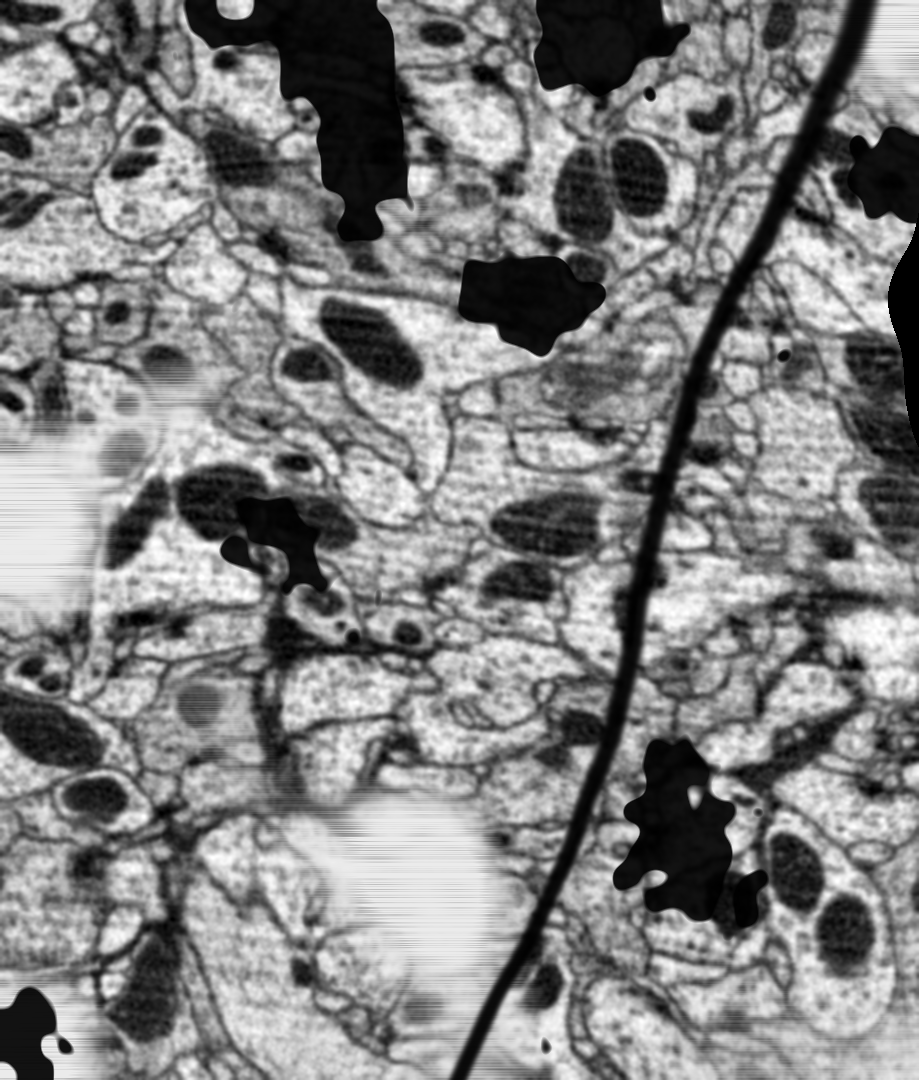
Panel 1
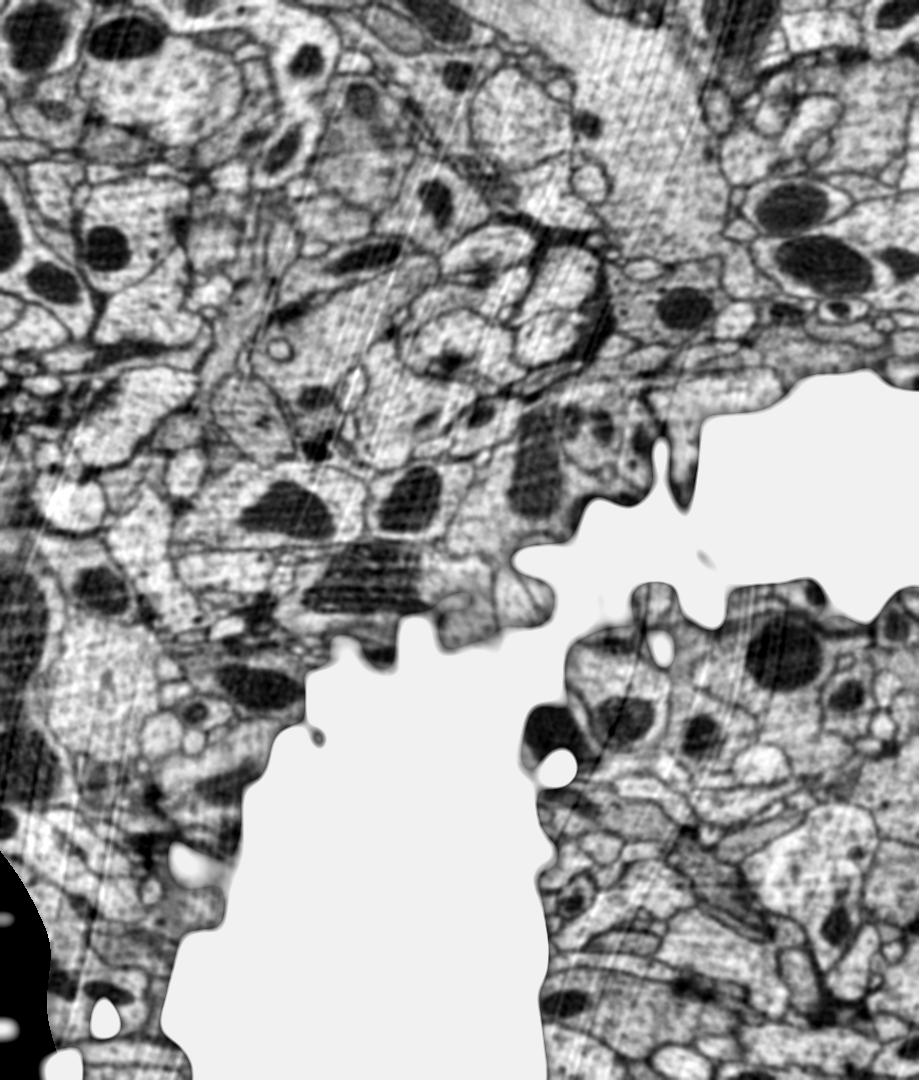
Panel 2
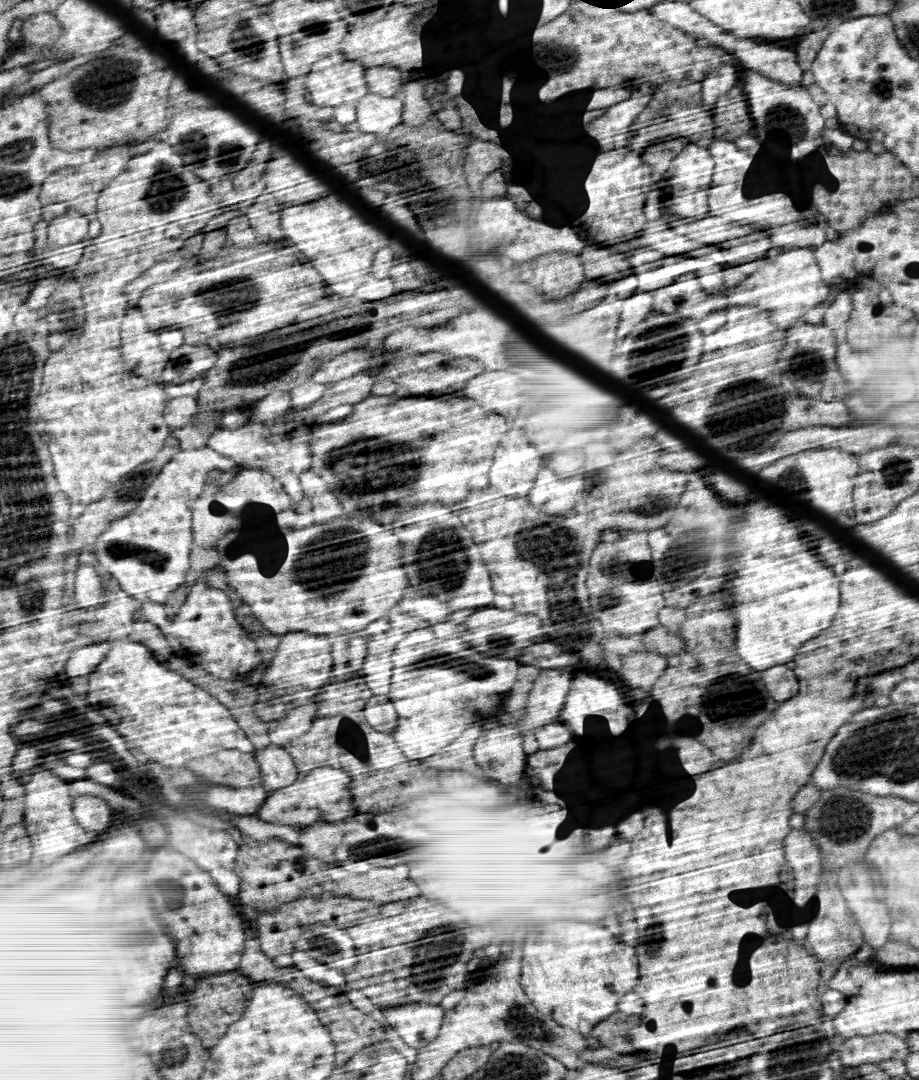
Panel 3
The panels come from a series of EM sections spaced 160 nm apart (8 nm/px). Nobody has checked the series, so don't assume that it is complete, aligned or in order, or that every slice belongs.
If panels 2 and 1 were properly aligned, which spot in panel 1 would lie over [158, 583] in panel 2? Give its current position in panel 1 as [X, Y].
[746, 529]

